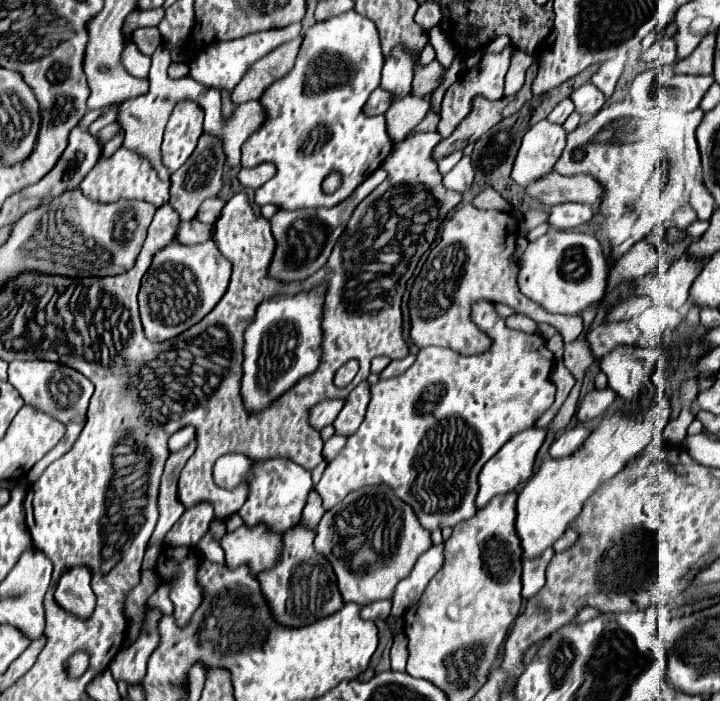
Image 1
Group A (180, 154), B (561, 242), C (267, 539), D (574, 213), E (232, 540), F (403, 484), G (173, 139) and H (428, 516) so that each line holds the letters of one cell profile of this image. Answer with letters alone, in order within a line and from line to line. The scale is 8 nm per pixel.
A G
B
C E
D
F H

